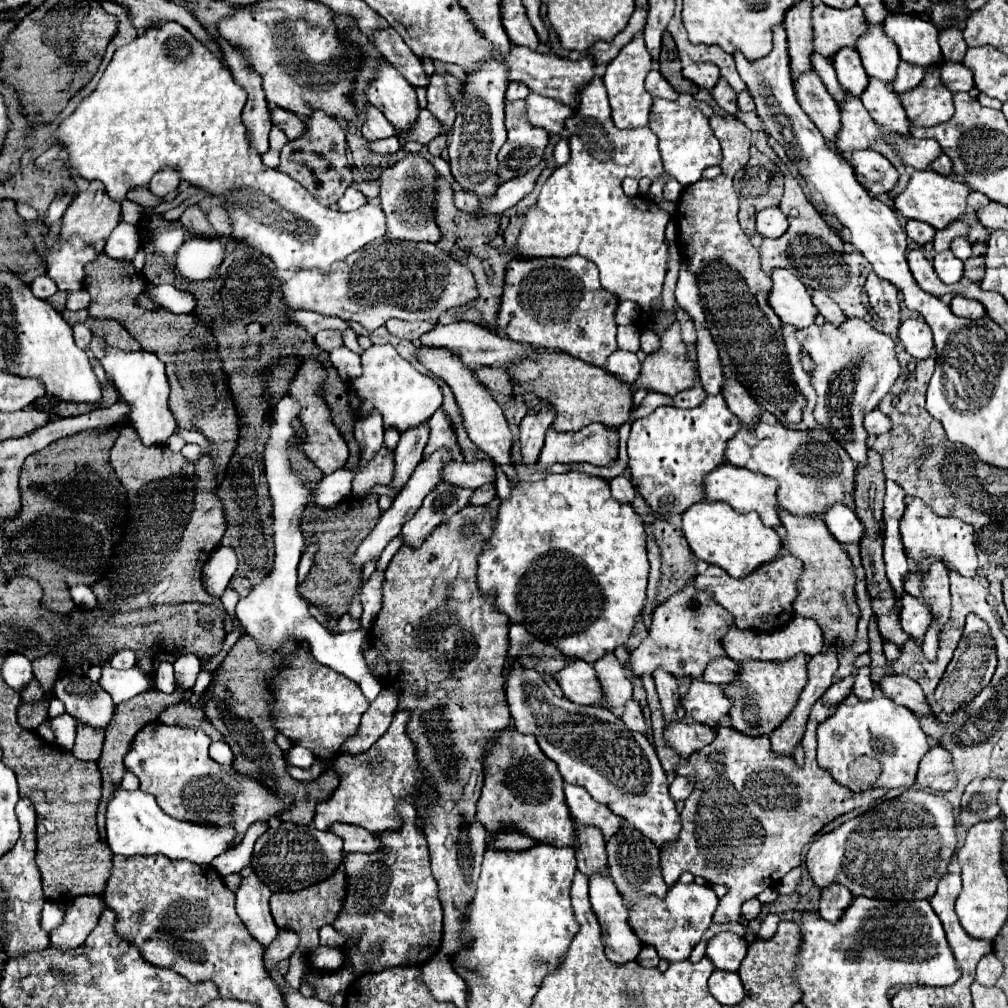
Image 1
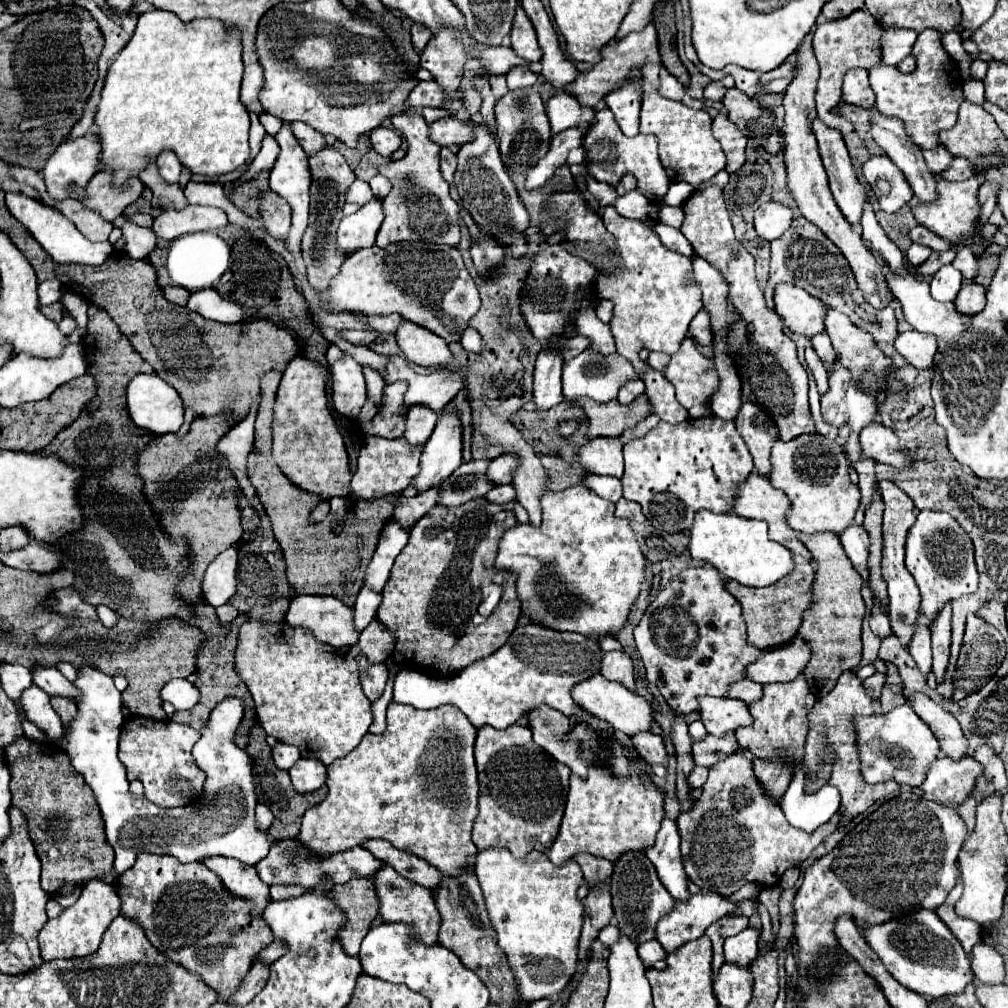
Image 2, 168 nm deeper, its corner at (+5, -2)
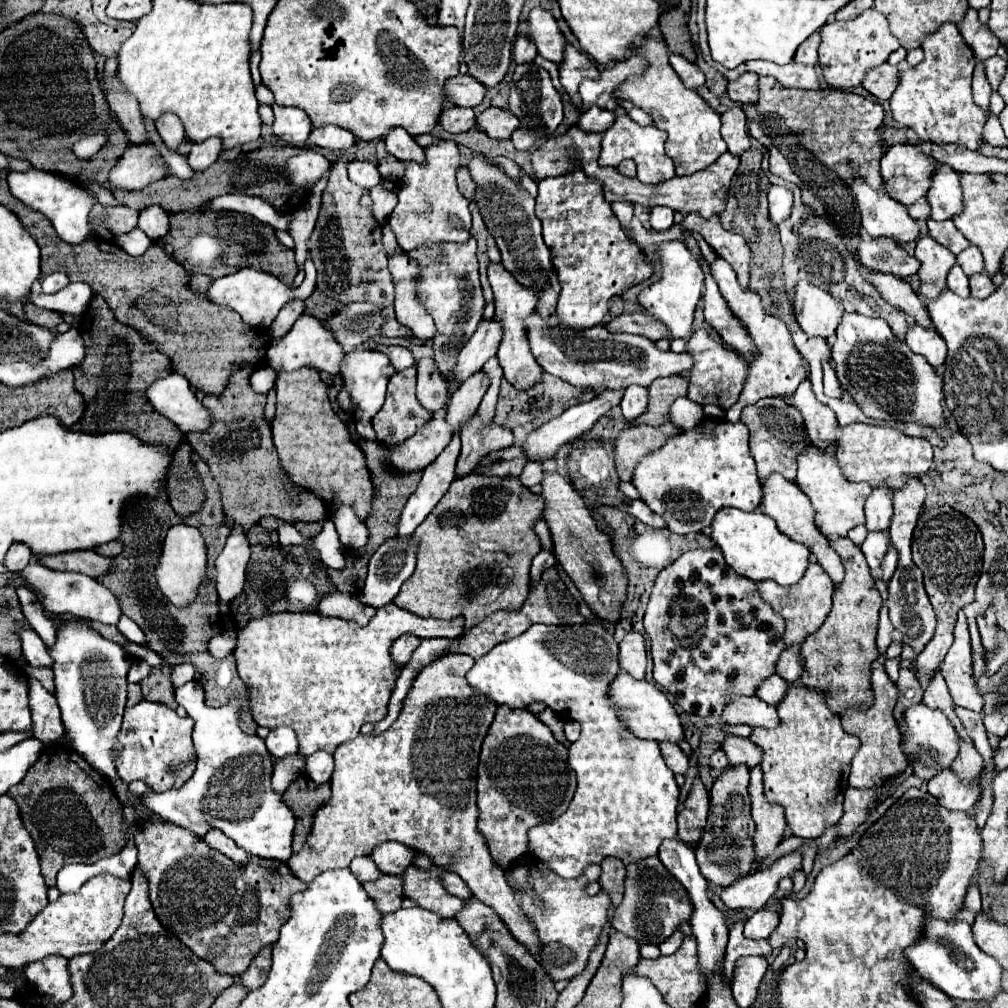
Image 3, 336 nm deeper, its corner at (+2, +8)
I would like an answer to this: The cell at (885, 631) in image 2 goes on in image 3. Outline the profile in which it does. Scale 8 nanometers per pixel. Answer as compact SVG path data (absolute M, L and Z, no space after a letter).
M890 548L888 550L888 554L884 556L884 560L882 560L882 580L884 582L888 582L890 578L892 578L892 574L894 574L894 570L896 570L896 562L898 562L898 556L896 556L896 550L894 548Z

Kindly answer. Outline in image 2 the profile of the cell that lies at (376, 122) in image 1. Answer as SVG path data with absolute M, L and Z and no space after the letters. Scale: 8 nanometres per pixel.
M377 128L371 132L371 144L381 156L391 158L401 148L401 136L393 128Z

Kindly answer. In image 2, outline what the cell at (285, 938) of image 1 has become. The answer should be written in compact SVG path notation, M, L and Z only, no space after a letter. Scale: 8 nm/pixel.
M255 962L253 968L243 978L243 982L239 984L237 992L227 1000L227 1004L231 1004L231 1006L249 1004L263 990L263 986L267 982L267 974L269 974L269 966L259 966L259 962Z

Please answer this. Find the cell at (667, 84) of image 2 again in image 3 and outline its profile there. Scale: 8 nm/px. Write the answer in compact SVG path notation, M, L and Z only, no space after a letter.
M670 54L670 66L674 68L674 72L684 80L684 86L690 90L696 90L698 86L704 84L704 74L698 70L696 64L688 62L686 58L678 56L678 54Z

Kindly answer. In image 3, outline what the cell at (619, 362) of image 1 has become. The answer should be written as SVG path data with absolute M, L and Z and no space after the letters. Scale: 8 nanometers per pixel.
M632 384L624 390L624 396L620 400L620 408L622 408L622 414L624 418L630 422L634 420L638 414L642 414L646 410L646 404L648 404L648 390L638 386L638 384Z

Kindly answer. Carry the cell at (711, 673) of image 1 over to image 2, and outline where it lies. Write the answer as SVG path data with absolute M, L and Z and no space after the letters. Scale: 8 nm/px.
M745 678L743 682L735 682L735 686L731 686L731 696L737 700L743 700L745 704L759 702L763 696L763 684L757 684L757 682Z

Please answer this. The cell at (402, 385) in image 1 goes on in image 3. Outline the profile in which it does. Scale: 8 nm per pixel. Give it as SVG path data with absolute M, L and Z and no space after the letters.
M494 320L480 322L474 336L460 350L458 360L452 368L452 372L448 374L448 378L456 380L456 382L464 382L474 372L480 372L482 366L496 354L500 338L502 338L502 328L498 322L494 322Z

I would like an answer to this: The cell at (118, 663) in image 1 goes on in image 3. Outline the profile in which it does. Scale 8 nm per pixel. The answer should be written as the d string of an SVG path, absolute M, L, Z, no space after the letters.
M138 661L130 668L130 672L127 675L128 683L139 683L150 674L151 667L145 661Z

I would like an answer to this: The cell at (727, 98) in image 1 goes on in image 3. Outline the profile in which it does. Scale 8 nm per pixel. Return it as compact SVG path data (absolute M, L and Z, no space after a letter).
M762 76L758 80L758 102L742 104L746 114L746 126L750 136L754 136L760 144L764 144L770 152L770 172L794 182L802 188L802 200L816 210L816 214L824 216L834 224L840 232L860 232L860 216L856 208L854 194L850 192L850 166L866 178L866 182L876 190L882 190L880 176L880 158L884 154L884 142L880 138L880 124L884 118L884 110L878 102L862 98L858 94L848 94L842 90L826 88L826 90L788 90L782 88L772 76Z

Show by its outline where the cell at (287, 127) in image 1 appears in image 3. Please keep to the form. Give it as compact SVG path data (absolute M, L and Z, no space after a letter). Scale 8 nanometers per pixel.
M326 124L322 128L312 128L308 142L312 146L320 146L320 148L340 152L340 150L348 150L356 142L356 138L344 128L338 128L334 124Z

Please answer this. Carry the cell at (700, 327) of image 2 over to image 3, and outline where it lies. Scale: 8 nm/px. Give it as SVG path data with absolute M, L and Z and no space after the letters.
M689 232L684 233L685 243L687 247L691 247L693 251L700 255L702 261L702 269L706 274L706 292L704 292L704 320L720 334L720 338L736 348L738 352L742 352L742 356L750 356L754 352L754 344L750 340L750 336L746 334L746 330L742 328L742 324L738 322L738 318L730 312L728 304L722 300L712 276L708 270L709 263L701 255L697 241Z

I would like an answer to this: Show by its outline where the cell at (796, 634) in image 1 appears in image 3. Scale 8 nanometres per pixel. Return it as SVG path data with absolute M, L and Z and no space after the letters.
M784 648L782 656L778 658L776 664L776 674L782 676L784 680L788 680L790 684L796 682L802 674L802 656L800 656L800 648Z

